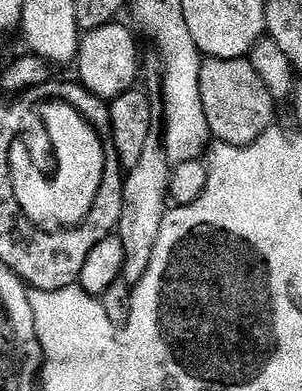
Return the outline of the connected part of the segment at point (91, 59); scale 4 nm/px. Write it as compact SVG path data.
M114 21L82 34L75 60L78 75L76 78L81 86L95 93L95 97L112 101L138 86L137 78L141 75L141 51L137 48L136 37L133 36L134 28L130 27L124 27L121 21Z

